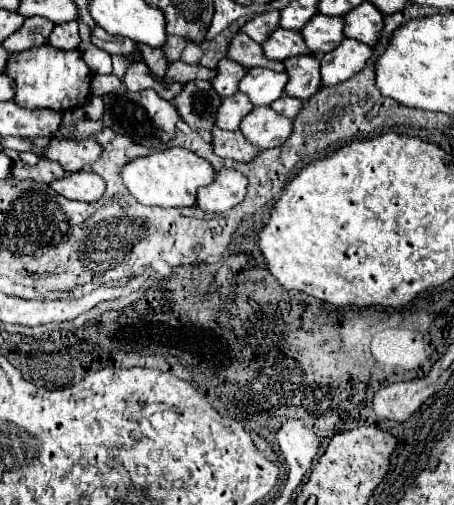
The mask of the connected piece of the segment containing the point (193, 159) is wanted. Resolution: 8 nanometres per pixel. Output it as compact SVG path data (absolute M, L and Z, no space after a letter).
M170 148L132 160L122 168L122 180L130 194L142 204L160 208L192 208L198 202L198 188L214 184L216 170L208 160L186 148Z

